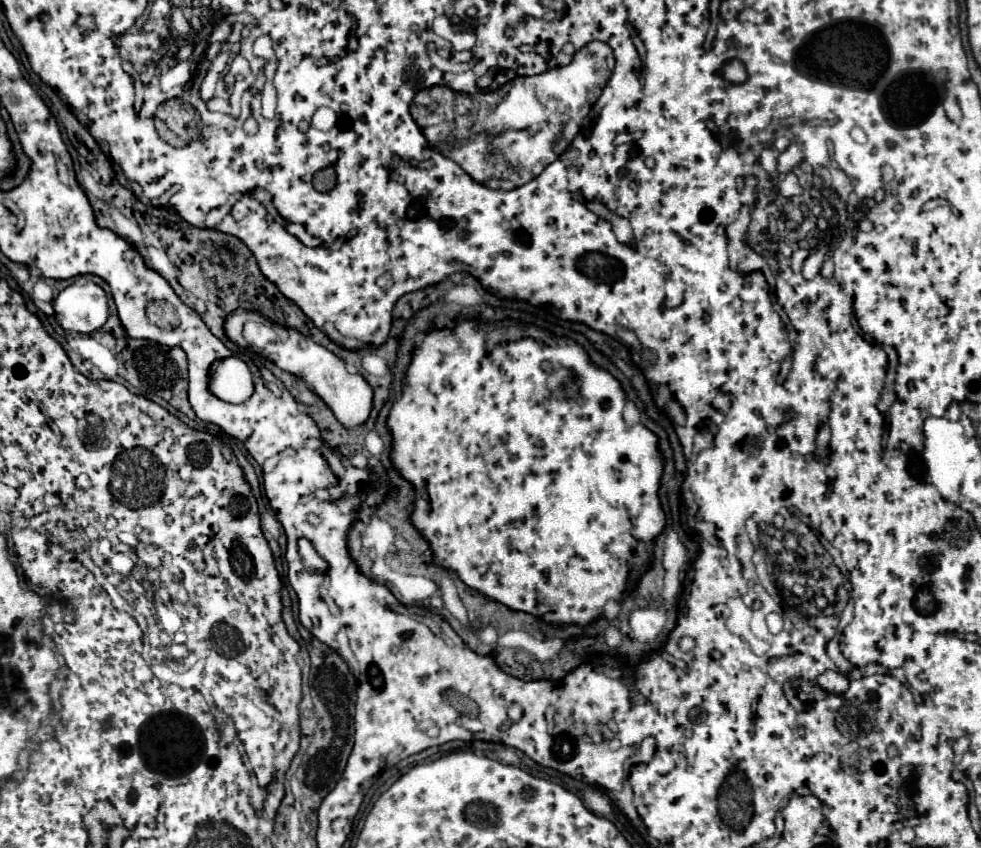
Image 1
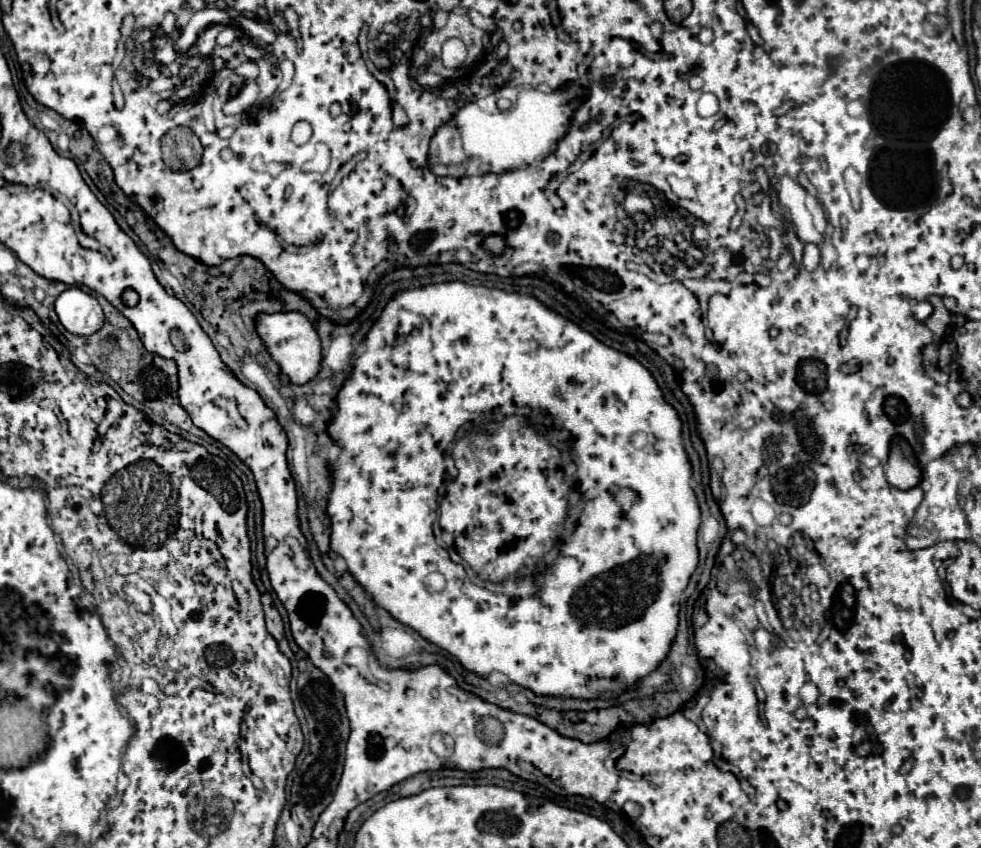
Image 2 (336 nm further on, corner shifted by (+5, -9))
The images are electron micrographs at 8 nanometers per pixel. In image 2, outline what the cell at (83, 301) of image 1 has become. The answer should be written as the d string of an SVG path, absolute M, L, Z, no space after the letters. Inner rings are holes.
M70 287L58 295L56 313L60 323L76 335L92 335L104 325L104 313L96 297L78 287Z

